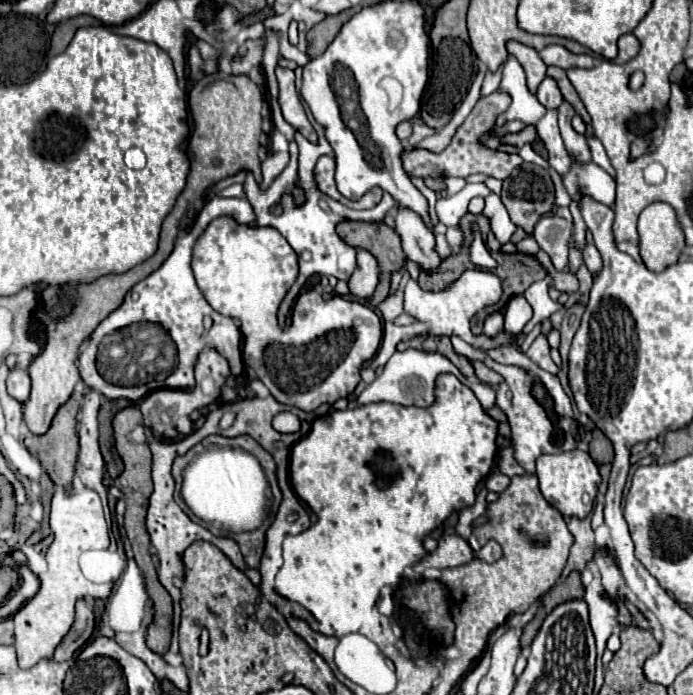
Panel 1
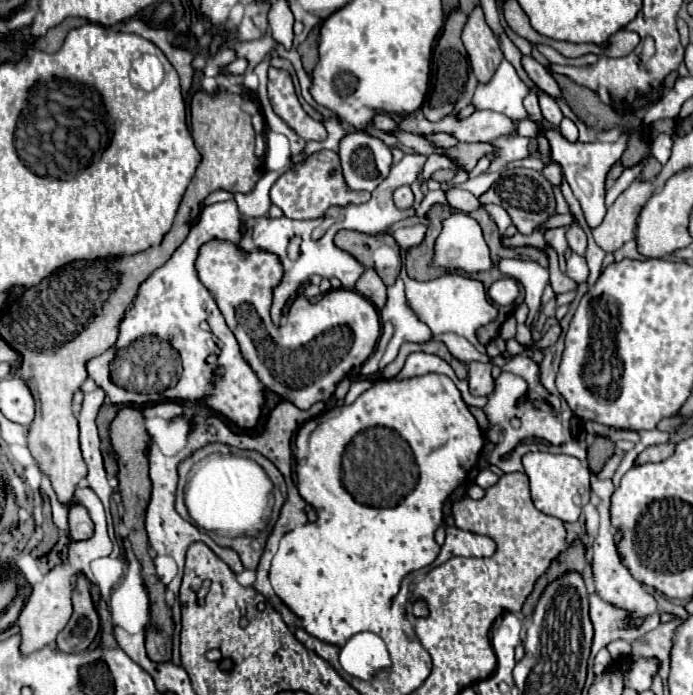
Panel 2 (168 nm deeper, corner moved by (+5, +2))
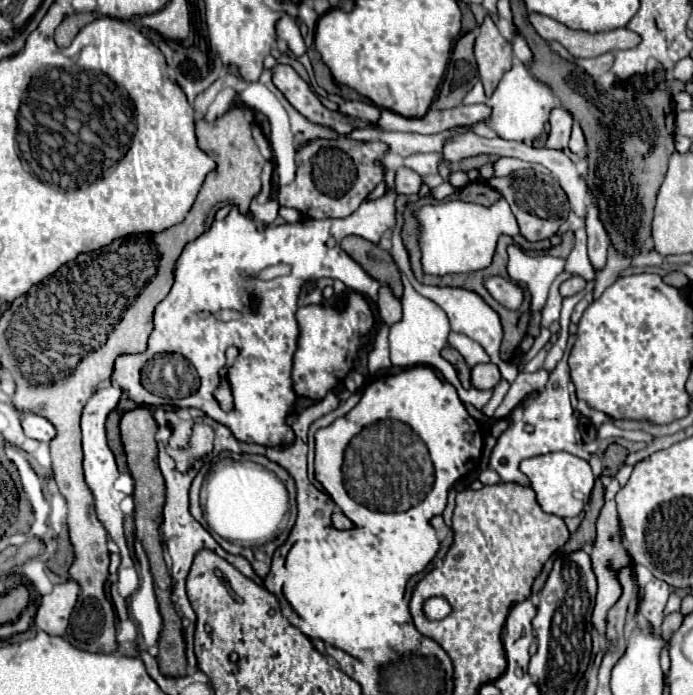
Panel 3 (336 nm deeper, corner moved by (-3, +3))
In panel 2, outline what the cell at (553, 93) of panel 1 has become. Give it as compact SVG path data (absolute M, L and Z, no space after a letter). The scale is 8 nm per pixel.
M541 95L539 97L539 105L541 105L541 111L543 111L545 121L557 127L561 123L561 119L563 119L563 113L561 113L557 101L553 97L549 97L549 95Z

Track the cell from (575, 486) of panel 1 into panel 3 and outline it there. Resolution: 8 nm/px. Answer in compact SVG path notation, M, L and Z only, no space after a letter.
M551 452L545 456L527 458L521 462L521 470L529 476L529 482L537 494L539 506L545 512L561 516L561 518L579 516L583 512L593 490L593 484L595 484L595 476L593 476L589 462L583 458L577 458L573 454L567 454L567 452Z

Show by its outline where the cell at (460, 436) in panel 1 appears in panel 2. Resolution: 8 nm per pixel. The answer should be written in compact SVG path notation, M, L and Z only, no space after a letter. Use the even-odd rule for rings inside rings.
M437 373L401 381L379 379L371 389L361 393L355 403L333 407L303 425L303 431L297 435L299 493L315 507L317 521L307 523L301 531L289 531L281 539L279 551L271 563L269 579L279 599L301 619L303 629L309 635L337 647L343 647L359 631L379 635L377 623L383 615L391 615L391 601L399 593L401 581L409 573L431 565L439 555L439 545L435 543L433 533L443 521L443 503L451 491L467 479L469 471L478 462L481 447L481 429L461 399L461 393L449 377ZM361 429L389 429L389 437L381 437L381 447L369 465L371 479L353 479L353 485L363 485L363 489L351 493L343 483L341 455L345 445L357 433L363 433Z

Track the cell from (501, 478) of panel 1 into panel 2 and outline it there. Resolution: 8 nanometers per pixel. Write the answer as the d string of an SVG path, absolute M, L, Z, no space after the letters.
M483 469L483 471L475 477L475 483L477 483L479 487L483 487L483 489L487 489L487 487L495 485L497 481L499 481L499 477L497 477L491 469Z

